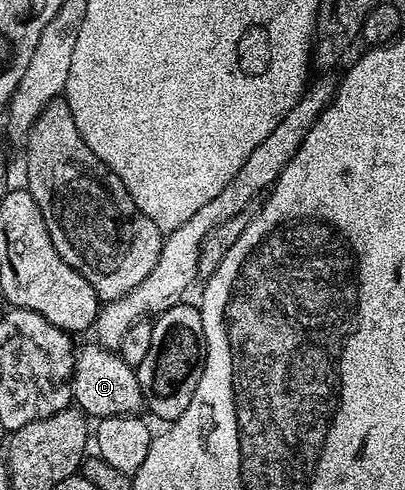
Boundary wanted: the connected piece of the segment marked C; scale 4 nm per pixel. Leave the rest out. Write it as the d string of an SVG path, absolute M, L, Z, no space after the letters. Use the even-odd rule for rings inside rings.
M90 345L84 350L82 347L75 355L75 375L71 381L74 405L95 420L126 414L138 415L145 403L136 367L125 364L114 349Z

